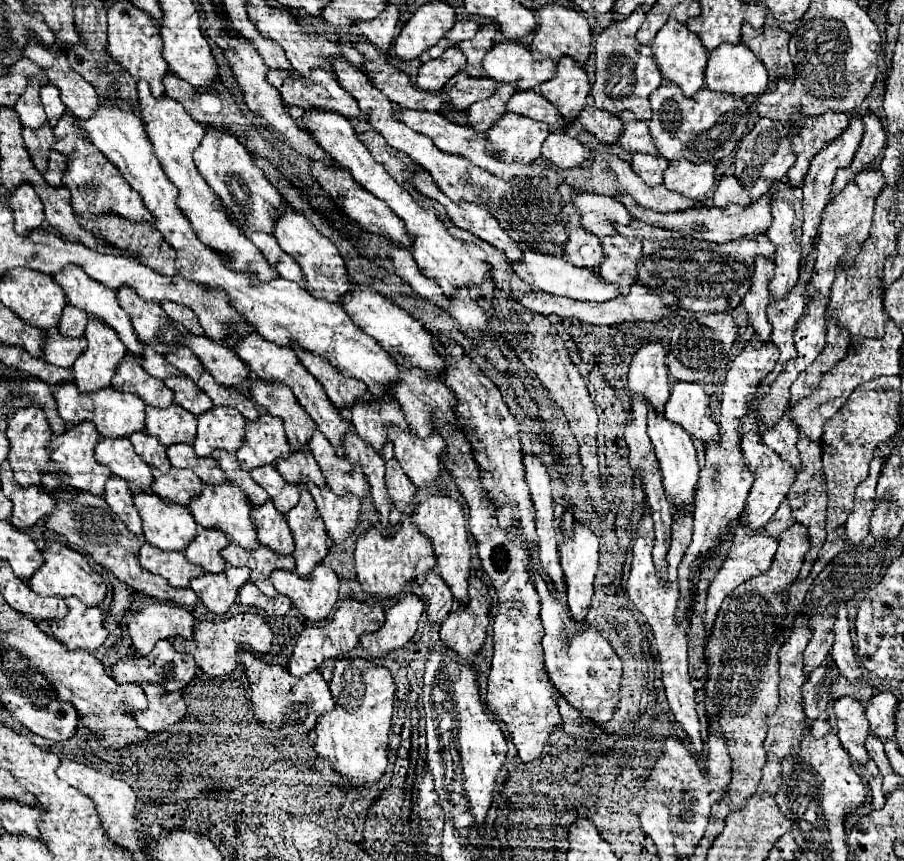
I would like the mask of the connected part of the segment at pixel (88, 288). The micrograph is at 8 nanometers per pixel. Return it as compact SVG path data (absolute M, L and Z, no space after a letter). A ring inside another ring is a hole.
M71 265L71 267L63 269L61 273L57 273L57 275L55 275L55 283L63 287L63 291L67 293L67 299L69 299L71 305L75 305L75 307L87 311L91 317L95 317L95 319L103 321L105 325L113 327L113 329L117 331L119 339L125 343L125 347L127 347L127 351L129 351L131 355L139 355L139 357L143 355L143 345L141 345L141 341L137 339L137 335L135 335L135 331L133 331L133 325L131 325L131 321L129 321L129 315L127 315L127 313L121 309L121 305L117 303L117 297L115 297L115 291L113 291L113 289L107 289L107 287L101 285L99 281L93 281L93 279L91 279L87 273L83 273L83 269L77 267L77 265Z

